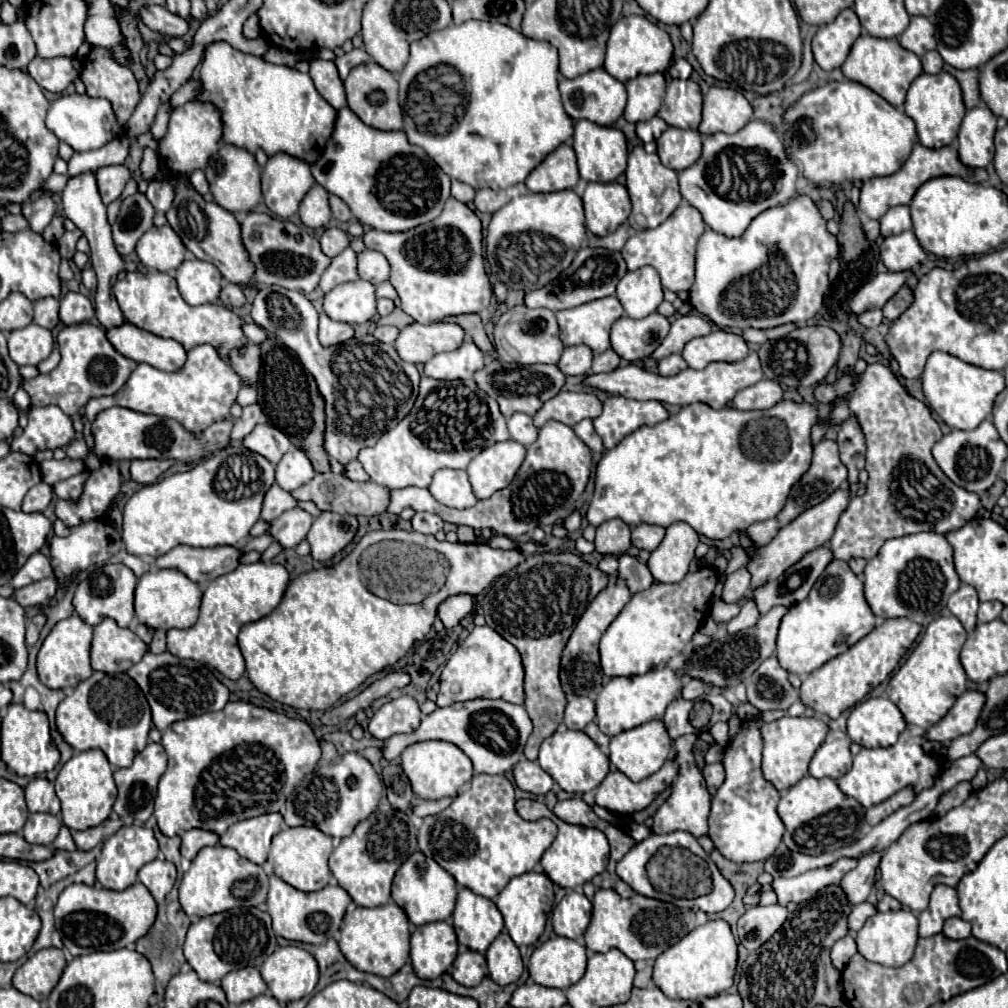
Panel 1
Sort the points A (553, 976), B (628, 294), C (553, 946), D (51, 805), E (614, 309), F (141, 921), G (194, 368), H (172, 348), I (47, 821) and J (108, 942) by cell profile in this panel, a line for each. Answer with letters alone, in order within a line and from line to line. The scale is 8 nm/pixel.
A C
B
D
E
F J
G
H
I

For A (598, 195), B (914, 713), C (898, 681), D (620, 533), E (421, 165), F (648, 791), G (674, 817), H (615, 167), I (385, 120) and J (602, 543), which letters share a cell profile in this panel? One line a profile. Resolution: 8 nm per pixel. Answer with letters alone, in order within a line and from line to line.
A
B C
D J
E
F
G
H
I

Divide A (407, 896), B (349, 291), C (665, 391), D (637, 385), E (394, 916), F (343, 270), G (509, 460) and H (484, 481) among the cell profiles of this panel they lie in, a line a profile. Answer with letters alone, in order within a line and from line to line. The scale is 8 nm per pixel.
A
B
C D
E
F
G H

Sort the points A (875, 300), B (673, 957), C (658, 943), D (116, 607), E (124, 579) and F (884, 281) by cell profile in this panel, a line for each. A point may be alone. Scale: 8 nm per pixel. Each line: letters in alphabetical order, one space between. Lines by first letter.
A F
B
C
D E

